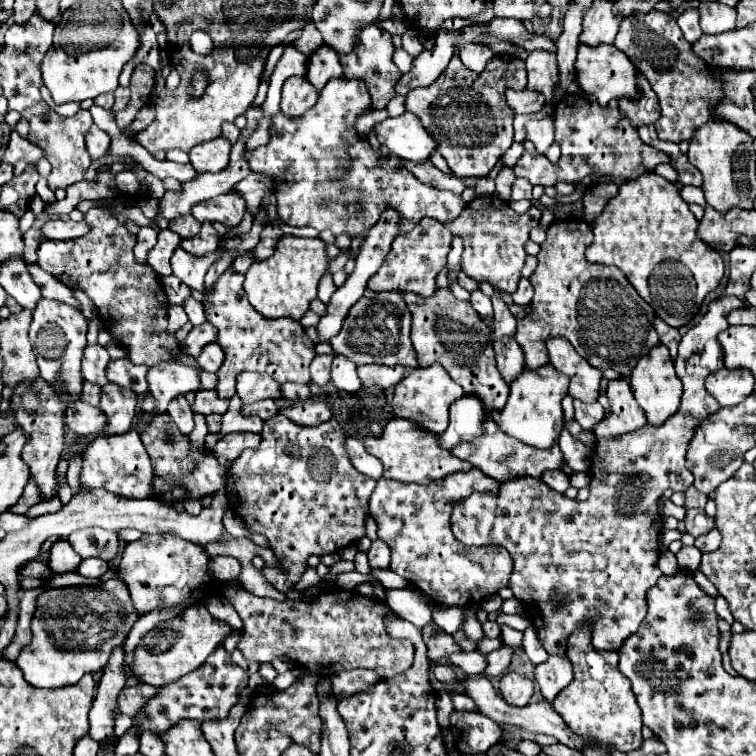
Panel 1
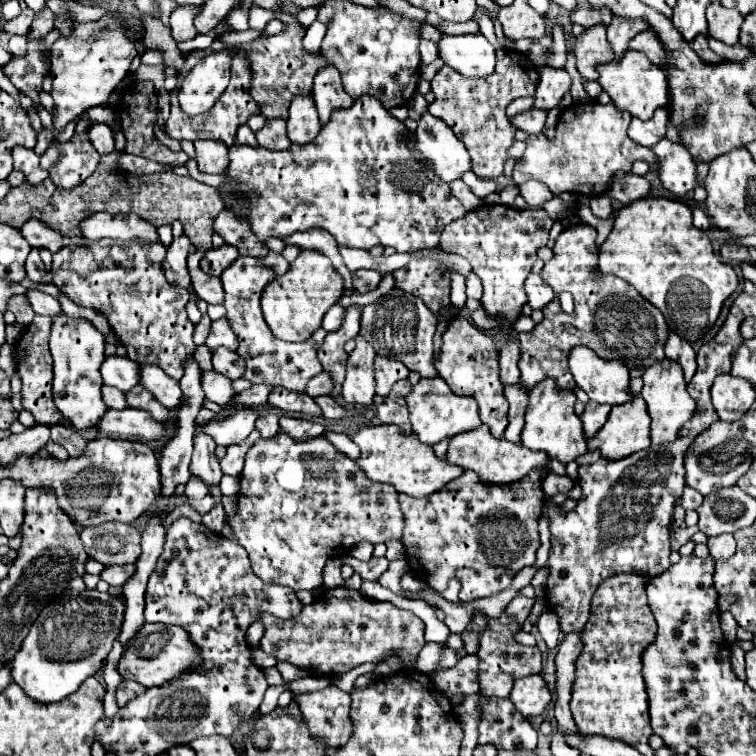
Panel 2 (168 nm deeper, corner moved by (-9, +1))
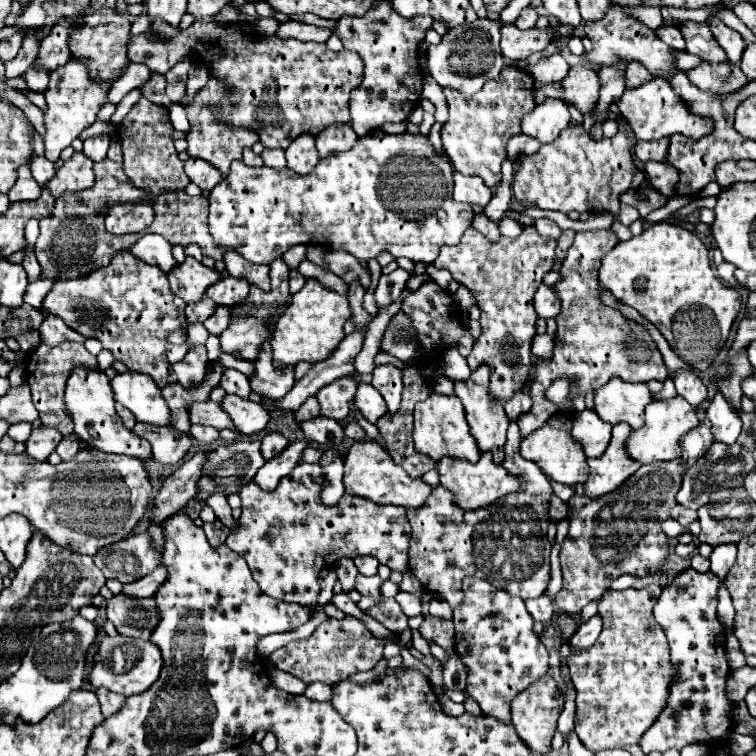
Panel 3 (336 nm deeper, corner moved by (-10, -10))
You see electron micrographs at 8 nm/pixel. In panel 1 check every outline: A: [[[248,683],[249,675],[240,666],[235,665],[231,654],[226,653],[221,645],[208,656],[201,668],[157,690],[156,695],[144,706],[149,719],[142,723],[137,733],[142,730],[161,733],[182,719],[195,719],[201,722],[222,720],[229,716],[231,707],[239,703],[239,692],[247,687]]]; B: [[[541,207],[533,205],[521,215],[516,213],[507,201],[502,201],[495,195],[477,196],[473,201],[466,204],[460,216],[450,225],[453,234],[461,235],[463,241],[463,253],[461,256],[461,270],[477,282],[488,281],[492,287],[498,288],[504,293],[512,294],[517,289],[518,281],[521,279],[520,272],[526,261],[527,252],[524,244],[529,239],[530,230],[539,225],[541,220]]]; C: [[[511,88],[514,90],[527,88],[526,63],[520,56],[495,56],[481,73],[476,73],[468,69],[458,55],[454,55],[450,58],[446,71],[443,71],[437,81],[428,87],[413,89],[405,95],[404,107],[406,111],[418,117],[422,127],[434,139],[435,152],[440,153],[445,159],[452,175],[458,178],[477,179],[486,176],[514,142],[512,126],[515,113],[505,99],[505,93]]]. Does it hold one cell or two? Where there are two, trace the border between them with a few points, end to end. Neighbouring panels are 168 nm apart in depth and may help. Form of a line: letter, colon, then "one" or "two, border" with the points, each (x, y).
A: one
B: one
C: one

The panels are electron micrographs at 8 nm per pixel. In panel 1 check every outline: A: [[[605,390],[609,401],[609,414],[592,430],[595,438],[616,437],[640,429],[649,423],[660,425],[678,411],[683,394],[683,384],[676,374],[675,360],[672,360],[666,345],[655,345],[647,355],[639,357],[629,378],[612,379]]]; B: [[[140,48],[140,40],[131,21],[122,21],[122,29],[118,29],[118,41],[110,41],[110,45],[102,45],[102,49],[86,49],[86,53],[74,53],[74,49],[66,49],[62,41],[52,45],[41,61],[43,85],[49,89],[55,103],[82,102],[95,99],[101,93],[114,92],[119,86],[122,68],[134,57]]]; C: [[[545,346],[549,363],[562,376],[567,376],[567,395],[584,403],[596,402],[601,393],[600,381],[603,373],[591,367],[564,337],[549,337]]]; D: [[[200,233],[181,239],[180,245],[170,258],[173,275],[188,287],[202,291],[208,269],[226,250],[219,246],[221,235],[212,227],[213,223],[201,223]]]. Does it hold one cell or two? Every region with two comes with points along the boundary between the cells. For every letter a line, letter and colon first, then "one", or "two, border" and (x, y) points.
A: two, border (629, 378), (628, 382), (635, 401), (645, 412), (648, 422)
B: one
C: one
D: two, border (178, 246), (197, 256), (219, 248)

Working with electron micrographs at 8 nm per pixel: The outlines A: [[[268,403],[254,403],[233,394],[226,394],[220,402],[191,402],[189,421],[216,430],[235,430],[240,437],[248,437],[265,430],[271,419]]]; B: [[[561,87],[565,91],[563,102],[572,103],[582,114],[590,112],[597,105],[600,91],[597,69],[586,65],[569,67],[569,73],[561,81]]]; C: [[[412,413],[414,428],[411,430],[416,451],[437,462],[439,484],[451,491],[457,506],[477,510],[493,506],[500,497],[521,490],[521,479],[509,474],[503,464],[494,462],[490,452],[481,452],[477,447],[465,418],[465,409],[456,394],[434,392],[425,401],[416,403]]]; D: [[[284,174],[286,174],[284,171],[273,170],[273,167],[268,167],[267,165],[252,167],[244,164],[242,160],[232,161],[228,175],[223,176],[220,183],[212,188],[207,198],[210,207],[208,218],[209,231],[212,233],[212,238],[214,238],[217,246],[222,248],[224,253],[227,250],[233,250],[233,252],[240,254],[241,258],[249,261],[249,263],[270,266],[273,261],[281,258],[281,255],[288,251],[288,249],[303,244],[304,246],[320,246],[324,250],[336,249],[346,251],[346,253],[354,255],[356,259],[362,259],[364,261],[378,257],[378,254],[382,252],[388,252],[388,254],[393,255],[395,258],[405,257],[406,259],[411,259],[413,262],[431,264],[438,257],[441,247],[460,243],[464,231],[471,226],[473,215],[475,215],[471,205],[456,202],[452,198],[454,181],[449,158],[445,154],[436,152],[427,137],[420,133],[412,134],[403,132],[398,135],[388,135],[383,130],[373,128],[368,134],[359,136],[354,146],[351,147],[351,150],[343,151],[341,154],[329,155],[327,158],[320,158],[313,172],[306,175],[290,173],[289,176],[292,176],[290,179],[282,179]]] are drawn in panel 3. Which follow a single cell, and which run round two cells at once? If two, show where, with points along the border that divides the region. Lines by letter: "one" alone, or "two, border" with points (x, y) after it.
A: two, border (219, 402), (219, 406), (229, 417), (236, 430)
B: one
C: two, border (481, 452), (475, 462), (450, 455), (442, 457), (437, 462)
D: one

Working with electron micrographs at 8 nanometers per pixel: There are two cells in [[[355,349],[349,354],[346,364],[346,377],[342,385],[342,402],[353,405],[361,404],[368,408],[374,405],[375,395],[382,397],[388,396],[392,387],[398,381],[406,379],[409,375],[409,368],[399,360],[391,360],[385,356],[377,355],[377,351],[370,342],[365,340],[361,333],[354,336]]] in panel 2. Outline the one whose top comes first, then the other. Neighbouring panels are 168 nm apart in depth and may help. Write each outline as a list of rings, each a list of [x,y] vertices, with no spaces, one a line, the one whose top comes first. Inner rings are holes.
[[[361,333],[356,334],[354,340],[357,345],[347,359],[341,400],[343,403],[361,404],[368,408],[374,405],[376,395],[374,359],[377,351]]]
[[[376,355],[374,359],[376,395],[388,396],[395,383],[406,379],[409,371],[407,365],[402,364],[399,360],[391,360],[385,356]]]

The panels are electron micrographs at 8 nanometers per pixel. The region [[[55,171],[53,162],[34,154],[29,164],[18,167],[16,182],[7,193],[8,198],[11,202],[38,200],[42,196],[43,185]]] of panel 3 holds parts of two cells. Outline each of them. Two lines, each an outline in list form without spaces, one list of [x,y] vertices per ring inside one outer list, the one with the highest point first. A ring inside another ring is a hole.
[[[33,155],[32,159],[29,162],[31,173],[36,179],[36,182],[40,184],[40,186],[45,185],[45,182],[49,180],[49,178],[53,177],[55,174],[55,167],[53,166],[53,162],[46,159],[46,157]]]
[[[25,164],[17,169],[17,178],[14,186],[7,193],[11,202],[33,201],[42,196],[43,186],[40,186],[31,173],[30,164]]]

